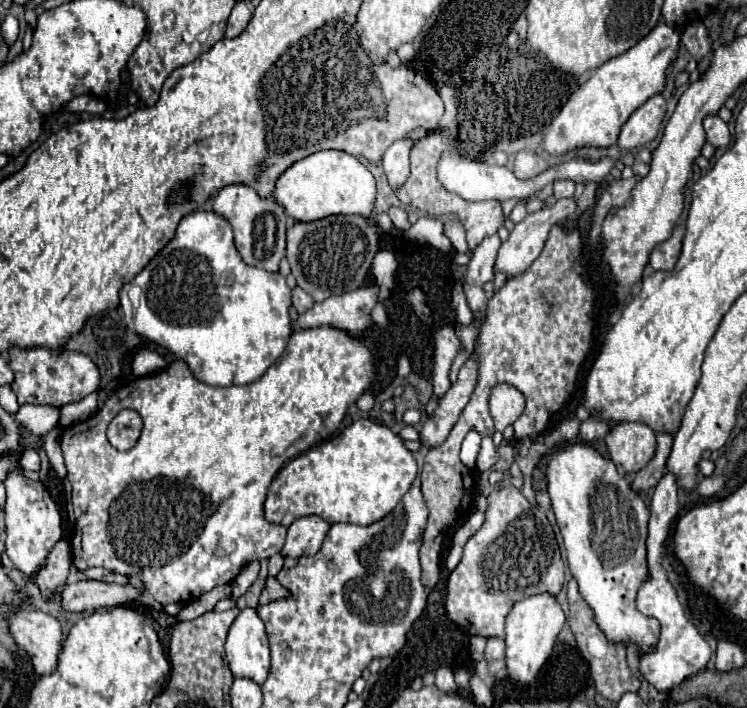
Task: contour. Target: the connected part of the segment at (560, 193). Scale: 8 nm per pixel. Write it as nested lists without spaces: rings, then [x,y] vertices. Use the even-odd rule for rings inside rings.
[[[558,179],[554,183],[554,197],[556,199],[564,199],[564,197],[572,197],[574,195],[574,183],[570,179]]]

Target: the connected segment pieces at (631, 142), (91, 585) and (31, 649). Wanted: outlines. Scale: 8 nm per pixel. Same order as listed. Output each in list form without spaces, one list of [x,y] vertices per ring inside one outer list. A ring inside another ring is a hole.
[[[662,95],[650,97],[624,123],[620,137],[618,137],[618,147],[624,151],[630,151],[630,149],[636,149],[654,141],[662,129],[664,115],[666,115],[664,97]]]
[[[80,581],[66,585],[60,593],[66,611],[92,613],[100,607],[116,607],[140,599],[142,589],[132,583],[104,583],[104,581]]]
[[[12,607],[6,613],[6,625],[14,643],[32,659],[34,671],[38,675],[54,671],[62,641],[62,629],[52,615],[36,609]]]

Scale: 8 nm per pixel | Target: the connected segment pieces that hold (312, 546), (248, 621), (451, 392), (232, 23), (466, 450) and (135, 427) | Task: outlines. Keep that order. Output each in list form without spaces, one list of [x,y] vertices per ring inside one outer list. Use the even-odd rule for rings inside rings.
[[[304,515],[298,517],[288,527],[288,537],[282,547],[284,557],[302,557],[302,555],[314,555],[320,551],[320,545],[330,531],[330,523],[316,515]]]
[[[242,609],[236,621],[232,623],[228,631],[228,641],[226,641],[226,657],[228,657],[228,665],[234,677],[252,679],[258,685],[266,681],[268,671],[270,671],[270,647],[268,647],[264,623],[260,621],[254,609]]]
[[[472,353],[468,357],[468,361],[462,365],[462,369],[458,373],[458,381],[448,389],[448,393],[440,399],[434,415],[428,417],[428,421],[424,423],[422,433],[420,433],[422,443],[436,447],[442,441],[446,441],[446,437],[450,435],[452,427],[456,425],[458,417],[462,415],[466,403],[472,397],[476,379],[478,379],[478,357]]]
[[[238,1],[236,7],[234,7],[234,11],[232,11],[232,15],[230,15],[230,19],[228,19],[226,37],[228,37],[228,39],[234,39],[234,37],[242,35],[242,31],[244,31],[246,25],[250,23],[250,17],[252,17],[252,13],[250,13],[248,5],[246,5],[244,1]]]
[[[474,430],[470,431],[463,440],[460,459],[468,468],[474,468],[476,465],[476,455],[480,450],[482,437]]]
[[[122,409],[108,427],[108,441],[118,451],[128,451],[136,445],[142,433],[142,419],[132,409]]]

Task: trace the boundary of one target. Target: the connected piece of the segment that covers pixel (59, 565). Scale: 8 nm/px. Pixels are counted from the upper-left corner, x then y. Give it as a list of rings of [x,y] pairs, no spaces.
[[[58,541],[52,549],[52,553],[48,555],[46,567],[40,569],[40,573],[36,575],[36,585],[42,591],[42,597],[46,597],[48,601],[58,593],[58,589],[64,587],[68,575],[72,569],[72,553],[70,553],[70,545],[68,541]]]

